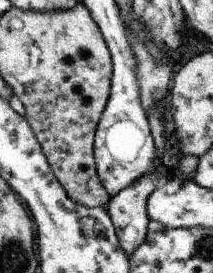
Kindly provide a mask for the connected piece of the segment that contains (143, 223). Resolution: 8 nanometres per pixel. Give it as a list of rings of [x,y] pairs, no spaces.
[[[158,170],[150,172],[144,178],[140,178],[140,182],[128,186],[108,201],[106,209],[115,225],[115,233],[124,250],[130,255],[134,254],[140,248],[140,244],[146,240],[146,232],[150,224],[146,212],[147,200],[161,181],[163,181],[162,174]]]

